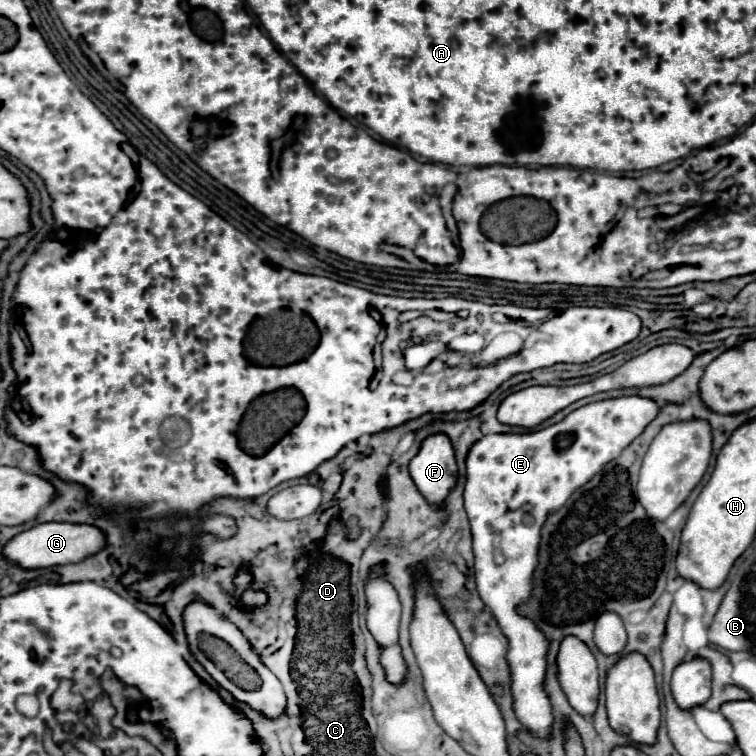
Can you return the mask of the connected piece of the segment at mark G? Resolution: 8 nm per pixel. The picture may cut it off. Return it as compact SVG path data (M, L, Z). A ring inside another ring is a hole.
M46 522L38 524L4 546L4 556L22 568L48 568L58 564L82 562L88 556L98 554L106 546L106 534L92 524L70 524L70 522Z

